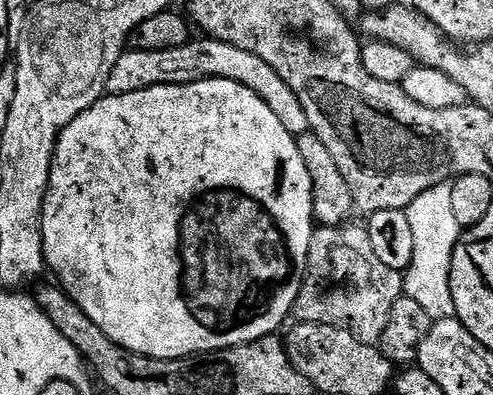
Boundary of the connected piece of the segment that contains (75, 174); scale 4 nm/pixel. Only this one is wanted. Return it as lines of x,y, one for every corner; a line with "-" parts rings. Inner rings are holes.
224,78
150,86
128,94
107,94
97,104
81,112
77,120
64,128
55,145
53,168
41,216
43,261
46,269
59,277
58,285
66,290
81,312
85,312
85,316
89,316
89,320
105,332
105,336
109,336
109,340
130,353
161,360
208,354
261,340
279,332
279,329
282,331
283,321
292,317
295,301
303,287
311,237
316,229
313,180
309,180
309,168
305,168
296,135
291,134
281,120
277,120
273,108
269,108
257,92
245,88
245,84

